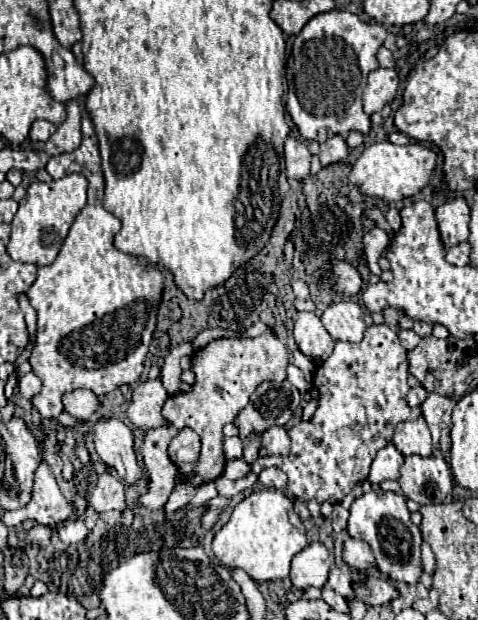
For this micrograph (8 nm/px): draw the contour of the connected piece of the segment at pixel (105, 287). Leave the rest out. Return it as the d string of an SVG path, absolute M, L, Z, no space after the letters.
M83 116L83 142L77 150L69 154L51 156L45 170L51 178L63 178L67 174L79 172L89 180L89 200L87 206L75 218L69 236L65 238L59 256L53 264L39 268L37 280L29 288L27 296L31 306L37 310L37 340L31 352L31 370L43 380L43 388L33 396L31 404L37 408L43 420L57 418L63 412L63 396L67 392L87 388L97 396L107 394L123 384L133 384L143 372L143 362L149 352L149 344L157 324L157 312L163 298L163 274L155 264L145 264L137 256L125 254L113 246L115 234L121 230L121 220L103 208L105 178L101 170L101 156L97 146L97 134L89 116Z

